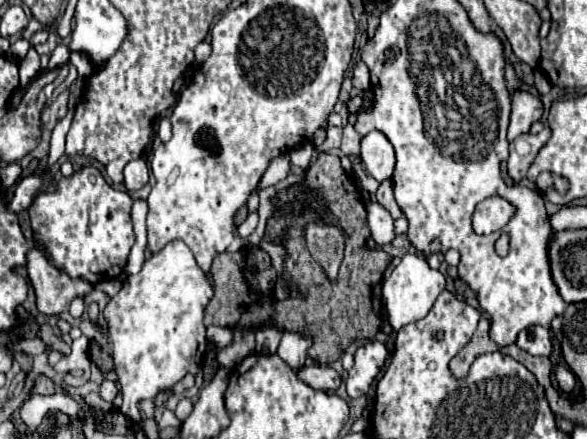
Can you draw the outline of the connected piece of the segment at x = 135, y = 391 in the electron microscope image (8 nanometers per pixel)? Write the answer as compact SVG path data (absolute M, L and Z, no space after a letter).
M173 240L147 258L141 272L127 276L119 294L105 306L103 316L113 346L115 374L125 394L119 410L133 422L141 422L139 400L155 398L161 390L173 388L185 374L197 374L207 346L203 312L211 298L211 282L197 266L189 246Z

